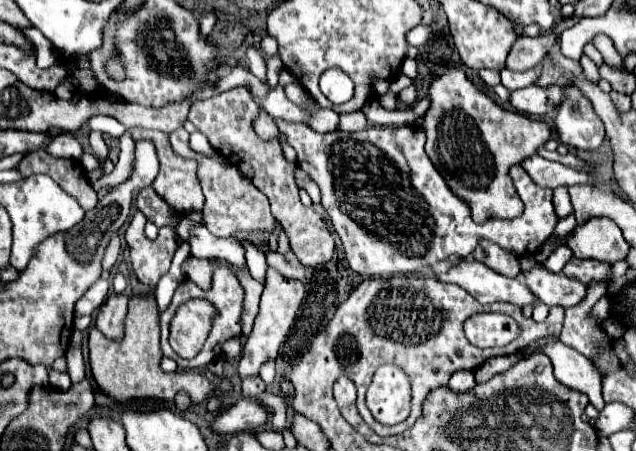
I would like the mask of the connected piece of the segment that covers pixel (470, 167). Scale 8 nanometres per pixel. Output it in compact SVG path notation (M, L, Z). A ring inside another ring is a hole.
M449 69L437 77L429 87L429 99L431 105L421 121L421 129L427 135L425 151L453 193L471 205L473 219L485 221L489 217L521 215L523 205L509 179L509 167L531 157L551 137L549 125L501 109L461 69Z

